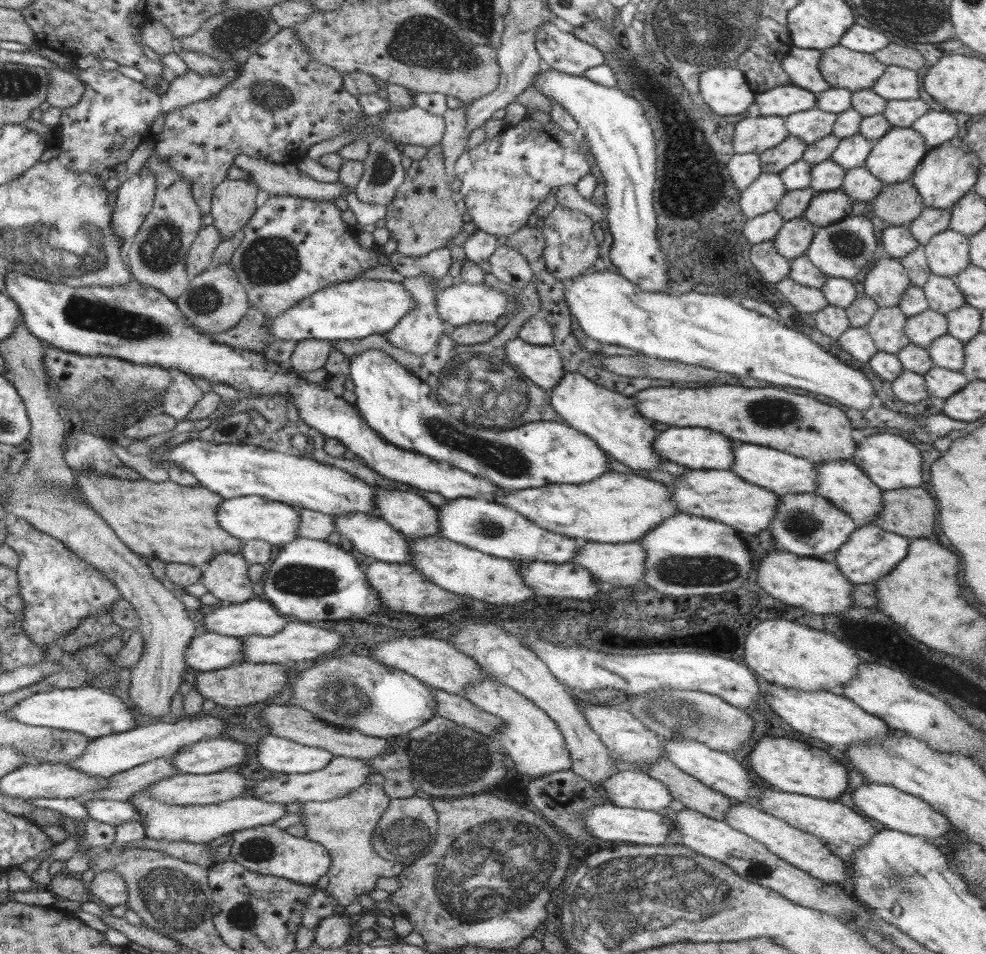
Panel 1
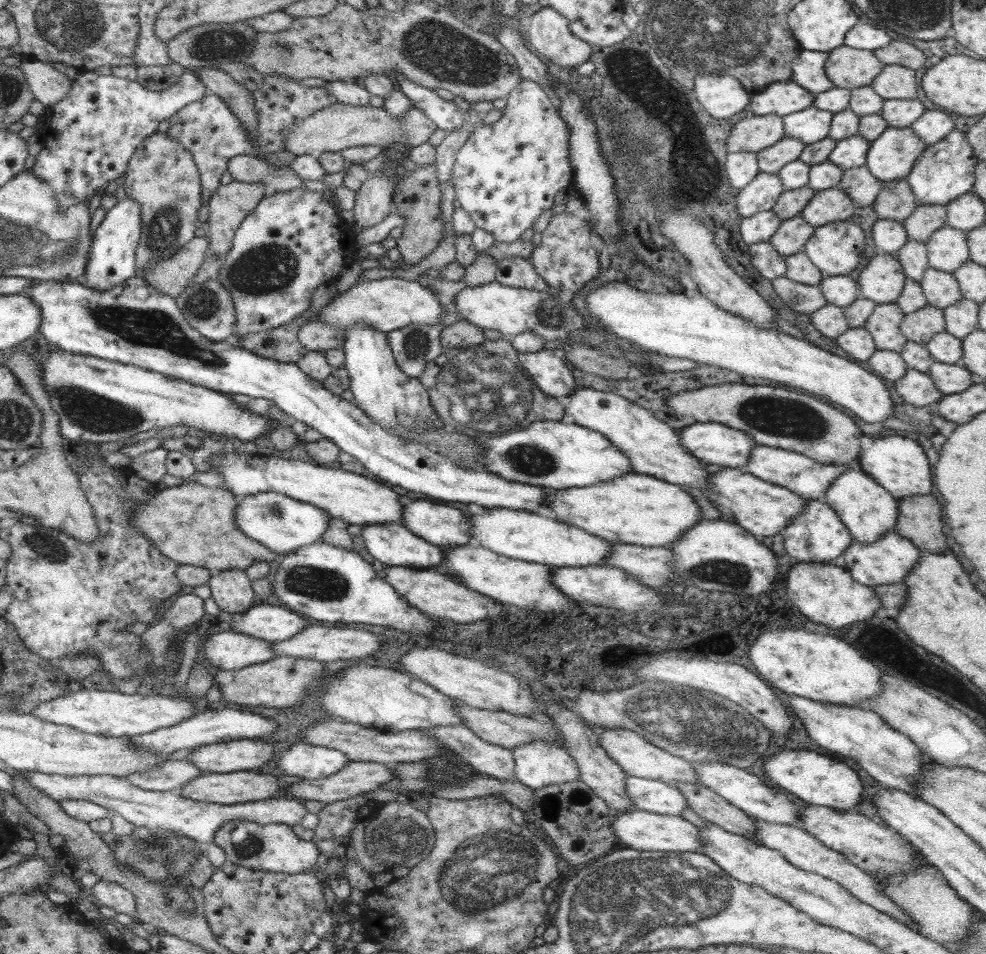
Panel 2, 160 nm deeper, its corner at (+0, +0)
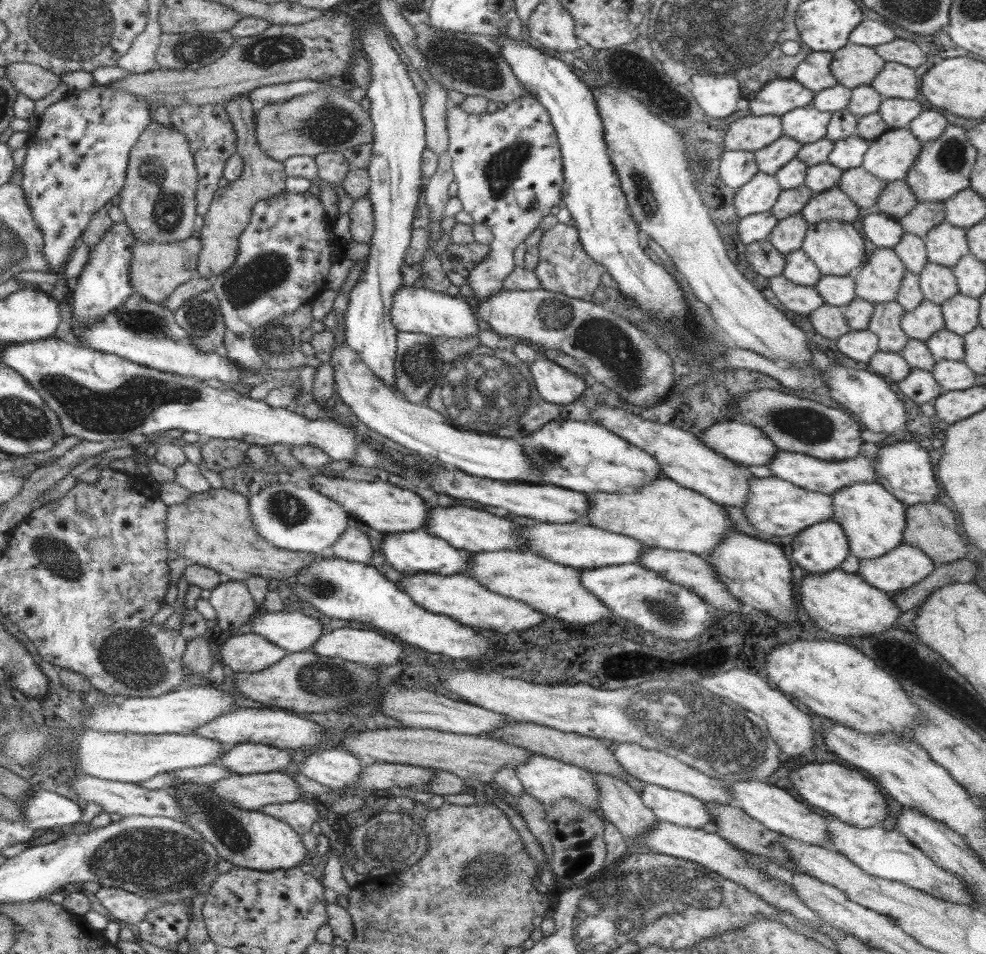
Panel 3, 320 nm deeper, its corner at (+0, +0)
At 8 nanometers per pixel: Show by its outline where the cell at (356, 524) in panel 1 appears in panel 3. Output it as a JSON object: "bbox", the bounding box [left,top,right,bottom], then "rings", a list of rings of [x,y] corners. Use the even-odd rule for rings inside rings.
{"bbox":[378,529,471,576],"rings":[[[424,529],[413,530],[412,532],[384,533],[384,539],[378,545],[381,546],[386,562],[392,568],[396,568],[400,572],[406,572],[406,574],[414,574],[416,572],[440,572],[444,576],[458,573],[467,574],[469,564],[471,564],[469,551],[458,550],[456,547],[450,546],[444,539],[431,535]]]}

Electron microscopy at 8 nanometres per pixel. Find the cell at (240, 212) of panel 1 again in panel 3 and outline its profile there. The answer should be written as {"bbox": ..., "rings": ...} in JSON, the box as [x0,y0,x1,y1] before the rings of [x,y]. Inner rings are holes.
{"bbox":[196,91,287,278],"rings":[[[248,91],[231,98],[223,106],[237,136],[237,153],[241,156],[244,172],[240,178],[229,182],[225,188],[219,188],[208,213],[203,217],[204,227],[200,230],[198,239],[202,243],[202,248],[198,256],[196,272],[204,278],[216,278],[234,264],[238,255],[238,240],[244,229],[248,227],[252,209],[258,201],[270,199],[285,191],[287,179],[284,163],[270,158],[257,144],[255,124],[253,124],[257,105],[249,99]]]}

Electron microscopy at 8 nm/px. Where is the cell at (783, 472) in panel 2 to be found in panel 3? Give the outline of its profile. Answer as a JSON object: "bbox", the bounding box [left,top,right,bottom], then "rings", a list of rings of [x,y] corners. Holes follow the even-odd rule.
{"bbox":[768,450,877,495],"rings":[[[777,450],[775,457],[768,464],[773,476],[791,482],[794,486],[810,491],[820,491],[832,495],[855,482],[874,482],[877,480],[872,461],[864,454],[841,461],[825,461],[807,454]]]}

